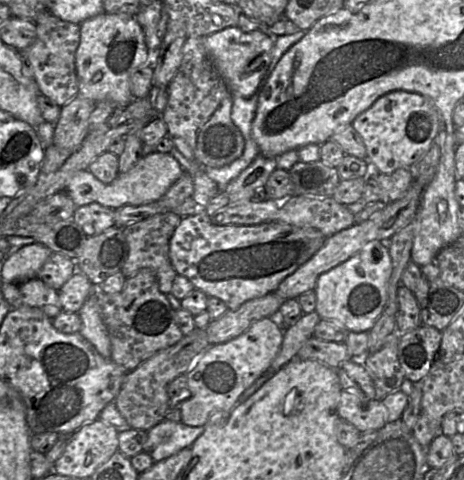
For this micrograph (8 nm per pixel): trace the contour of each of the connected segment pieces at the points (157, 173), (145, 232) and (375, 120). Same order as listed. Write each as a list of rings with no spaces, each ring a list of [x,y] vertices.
[[[155,151],[142,156],[132,169],[119,173],[109,184],[100,181],[89,169],[79,171],[69,180],[64,191],[68,193],[76,207],[93,202],[112,209],[125,205],[144,205],[158,201],[183,173],[182,166],[170,152]]]
[[[166,211],[126,225],[123,229],[129,253],[121,270],[123,275],[129,278],[142,268],[152,268],[157,274],[160,291],[165,295],[171,293],[173,280],[177,272],[169,255],[170,240],[181,220],[180,215],[172,211]]]
[[[396,90],[379,97],[351,123],[361,136],[367,158],[383,174],[410,168],[429,151],[439,133],[439,115],[433,103],[415,92]]]

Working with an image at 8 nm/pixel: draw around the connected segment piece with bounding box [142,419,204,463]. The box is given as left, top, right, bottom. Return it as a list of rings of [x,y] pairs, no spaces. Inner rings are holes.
[[[164,419],[147,431],[142,451],[149,454],[154,463],[159,462],[191,447],[203,432],[204,426],[192,427]]]

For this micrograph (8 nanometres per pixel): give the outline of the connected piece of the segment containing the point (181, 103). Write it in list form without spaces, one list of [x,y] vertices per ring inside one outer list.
[[[191,36],[183,47],[181,64],[168,85],[168,102],[162,113],[168,127],[168,135],[179,136],[186,140],[194,152],[196,160],[202,166],[222,167],[239,158],[245,149],[245,139],[231,119],[233,104],[232,91],[217,72],[204,44],[205,37]]]

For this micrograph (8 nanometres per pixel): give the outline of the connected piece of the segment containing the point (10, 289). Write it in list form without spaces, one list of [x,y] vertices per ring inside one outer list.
[[[38,277],[22,282],[2,282],[1,292],[11,308],[37,307],[51,319],[62,312],[58,291]]]

